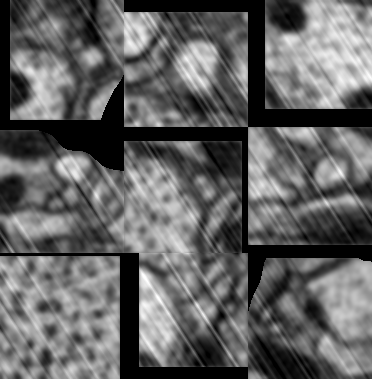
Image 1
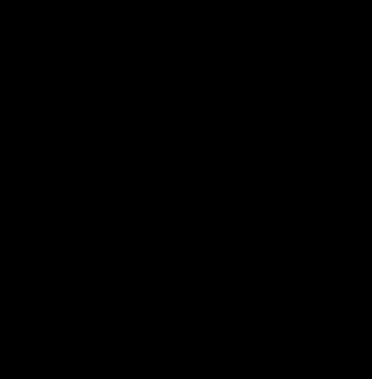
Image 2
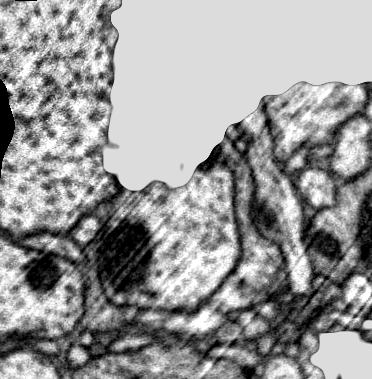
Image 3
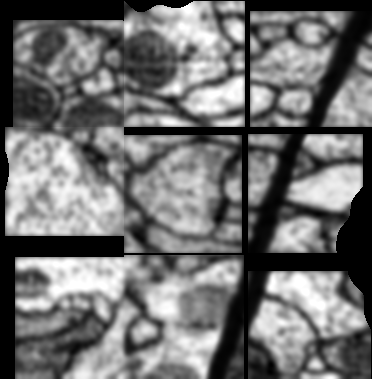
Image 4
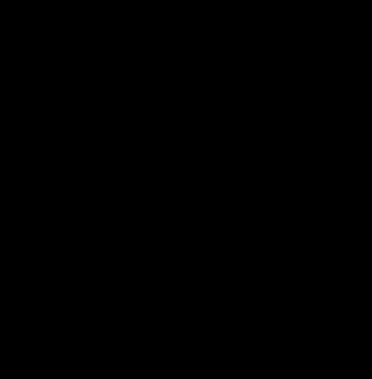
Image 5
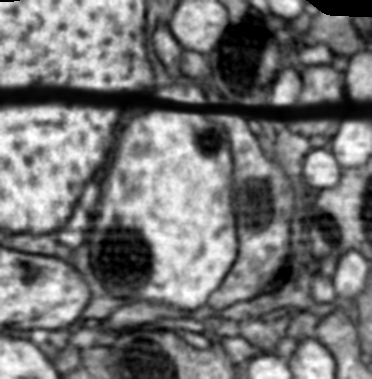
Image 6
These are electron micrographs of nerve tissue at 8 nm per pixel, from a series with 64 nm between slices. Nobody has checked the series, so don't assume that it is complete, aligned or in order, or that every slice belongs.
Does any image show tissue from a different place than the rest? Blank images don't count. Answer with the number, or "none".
4

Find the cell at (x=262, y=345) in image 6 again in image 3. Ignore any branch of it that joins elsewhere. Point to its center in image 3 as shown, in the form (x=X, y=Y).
(x=255, y=327)

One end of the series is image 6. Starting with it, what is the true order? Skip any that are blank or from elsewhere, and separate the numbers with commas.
6, 3, 1

